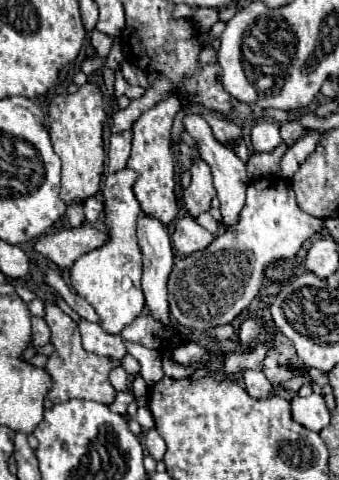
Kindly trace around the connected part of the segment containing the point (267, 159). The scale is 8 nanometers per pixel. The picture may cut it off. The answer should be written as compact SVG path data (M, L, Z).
M281 143L279 147L275 147L269 153L255 153L249 157L247 161L247 177L251 181L261 179L261 177L271 177L277 171L277 165L283 157L283 153L289 149L287 143Z

